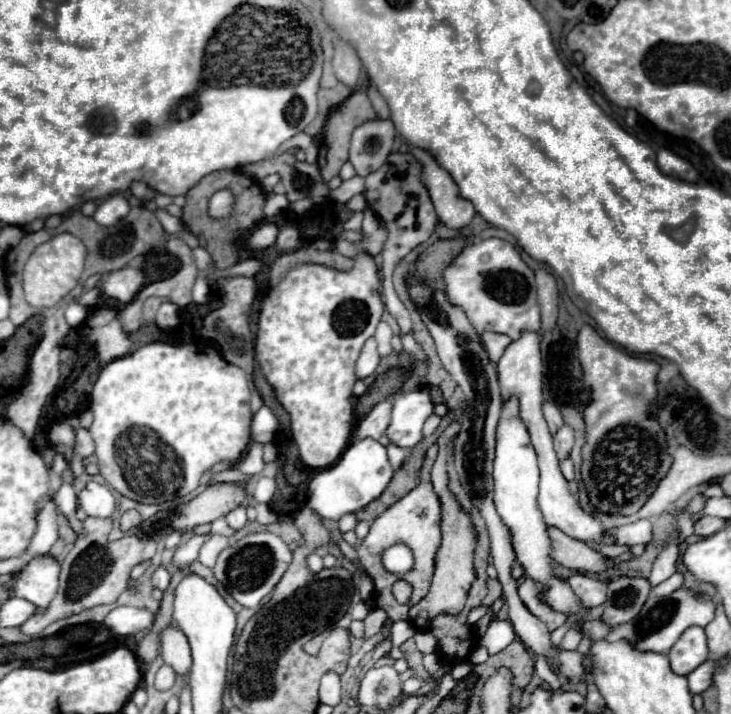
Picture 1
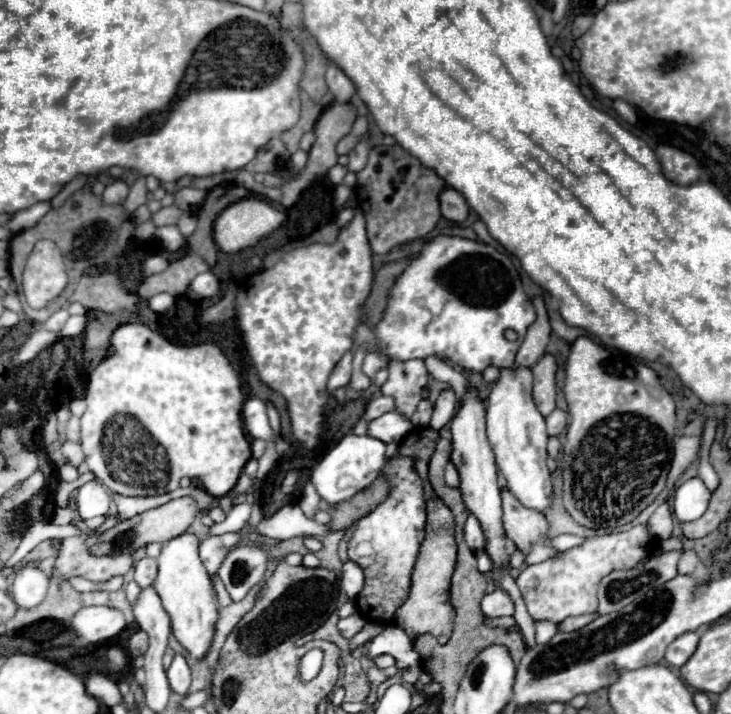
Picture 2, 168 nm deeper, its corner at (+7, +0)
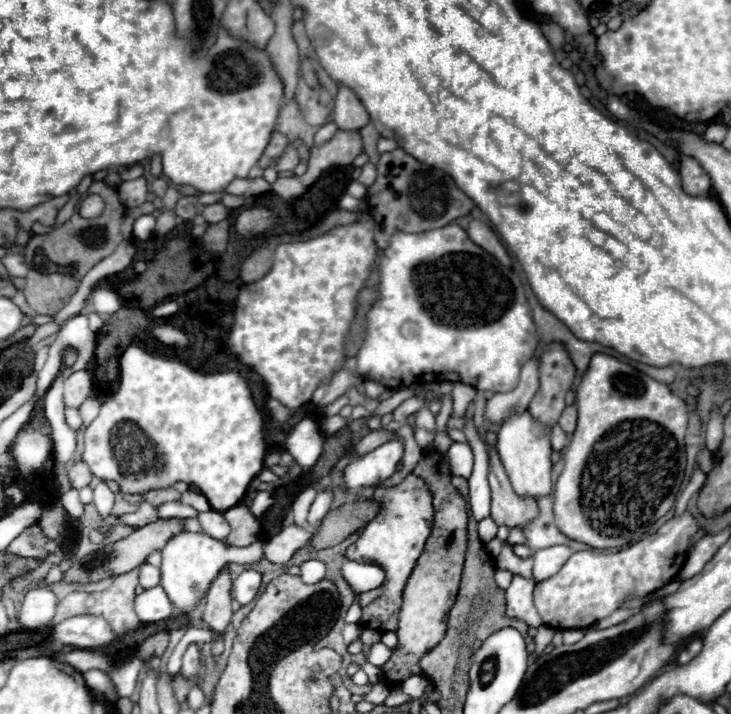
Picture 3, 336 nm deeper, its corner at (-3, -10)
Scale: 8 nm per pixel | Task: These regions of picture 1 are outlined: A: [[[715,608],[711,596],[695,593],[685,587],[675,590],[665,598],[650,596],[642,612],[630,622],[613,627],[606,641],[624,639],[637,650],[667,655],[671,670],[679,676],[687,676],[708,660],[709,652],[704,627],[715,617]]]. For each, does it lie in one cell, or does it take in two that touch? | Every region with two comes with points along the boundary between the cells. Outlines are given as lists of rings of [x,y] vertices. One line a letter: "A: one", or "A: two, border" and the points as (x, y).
A: two, border (703, 627), (691, 625), (672, 644), (667, 654)

